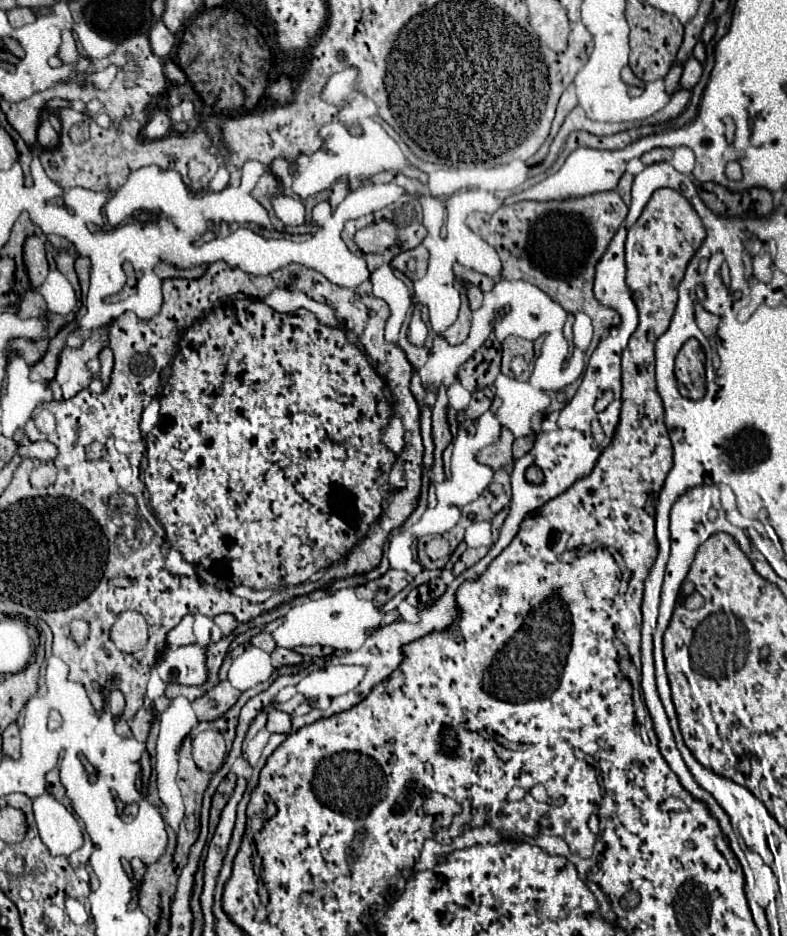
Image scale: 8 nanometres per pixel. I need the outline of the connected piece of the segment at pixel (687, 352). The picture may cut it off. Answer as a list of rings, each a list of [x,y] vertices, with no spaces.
[[[688,339],[676,355],[676,381],[678,391],[688,399],[702,399],[706,393],[704,375],[706,355],[698,339]]]

